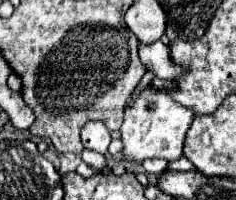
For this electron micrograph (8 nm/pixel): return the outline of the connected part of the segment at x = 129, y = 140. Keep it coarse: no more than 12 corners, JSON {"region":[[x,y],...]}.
{"region":[[144,88],[122,122],[124,158],[178,160],[192,110]]}

